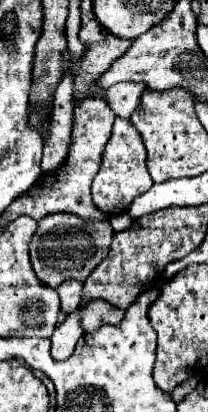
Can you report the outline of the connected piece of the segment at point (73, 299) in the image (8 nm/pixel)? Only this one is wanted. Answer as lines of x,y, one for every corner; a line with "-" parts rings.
68,280
64,284
58,286
58,294
60,294
60,300
62,300
62,312
64,314
70,314
78,308
80,304
80,296
82,296
82,282
76,282
76,280

